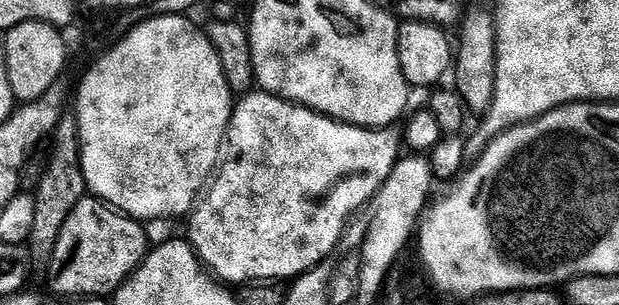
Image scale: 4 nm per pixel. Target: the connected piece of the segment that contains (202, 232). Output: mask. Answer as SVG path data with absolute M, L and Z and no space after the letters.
M251 91L239 101L242 102L239 105L237 102L233 106L230 125L226 129L224 160L221 162L204 199L199 200L196 208L189 214L190 234L188 234L188 240L193 245L195 253L198 254L198 260L206 266L207 270L217 280L229 283L231 286L241 287L247 283L282 283L285 282L285 277L297 279L309 269L316 268L325 257L329 257L334 252L338 242L342 239L342 234L351 224L350 216L357 209L358 212L365 210L366 206L370 204L370 200L378 193L378 188L390 178L391 171L400 160L398 148L400 150L403 148L404 137L394 127L361 129L355 125L345 125L343 121L334 121L331 117L325 117L322 113L314 113L302 105L294 105L291 101L283 100L282 97L273 97L271 93Z

